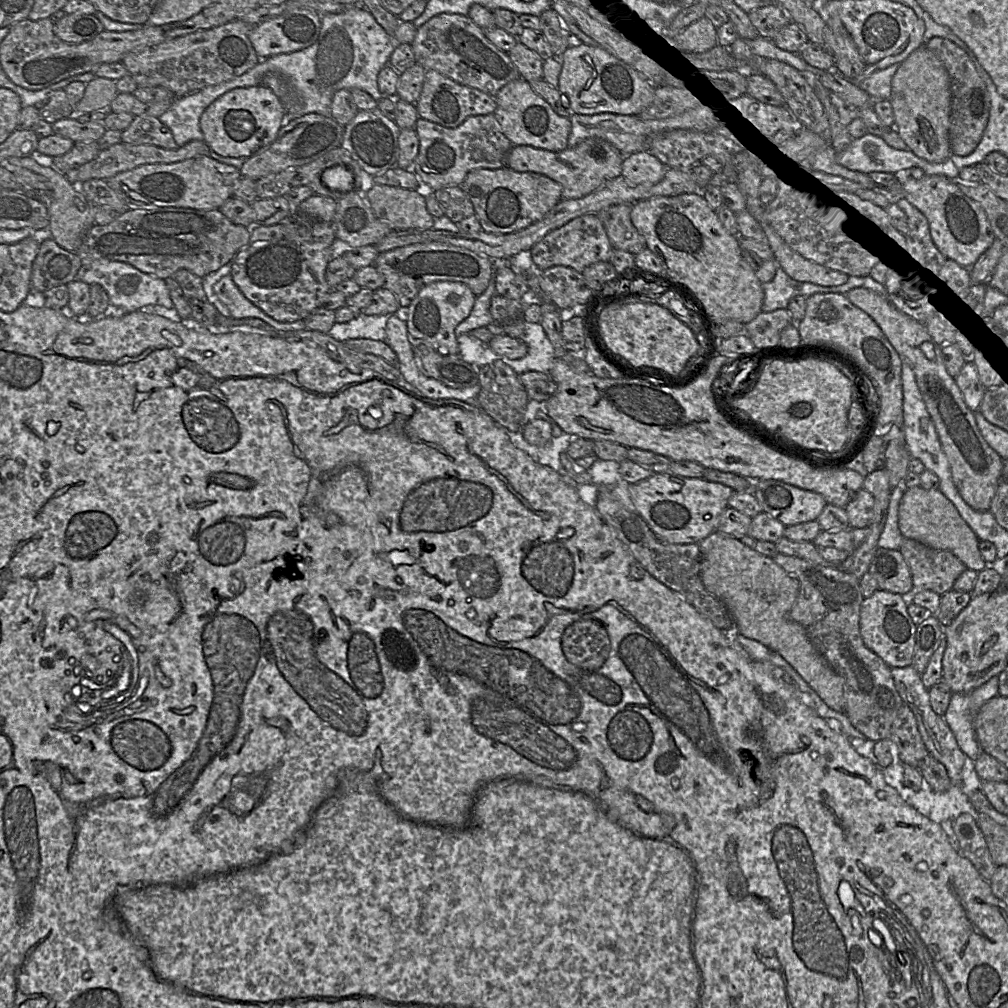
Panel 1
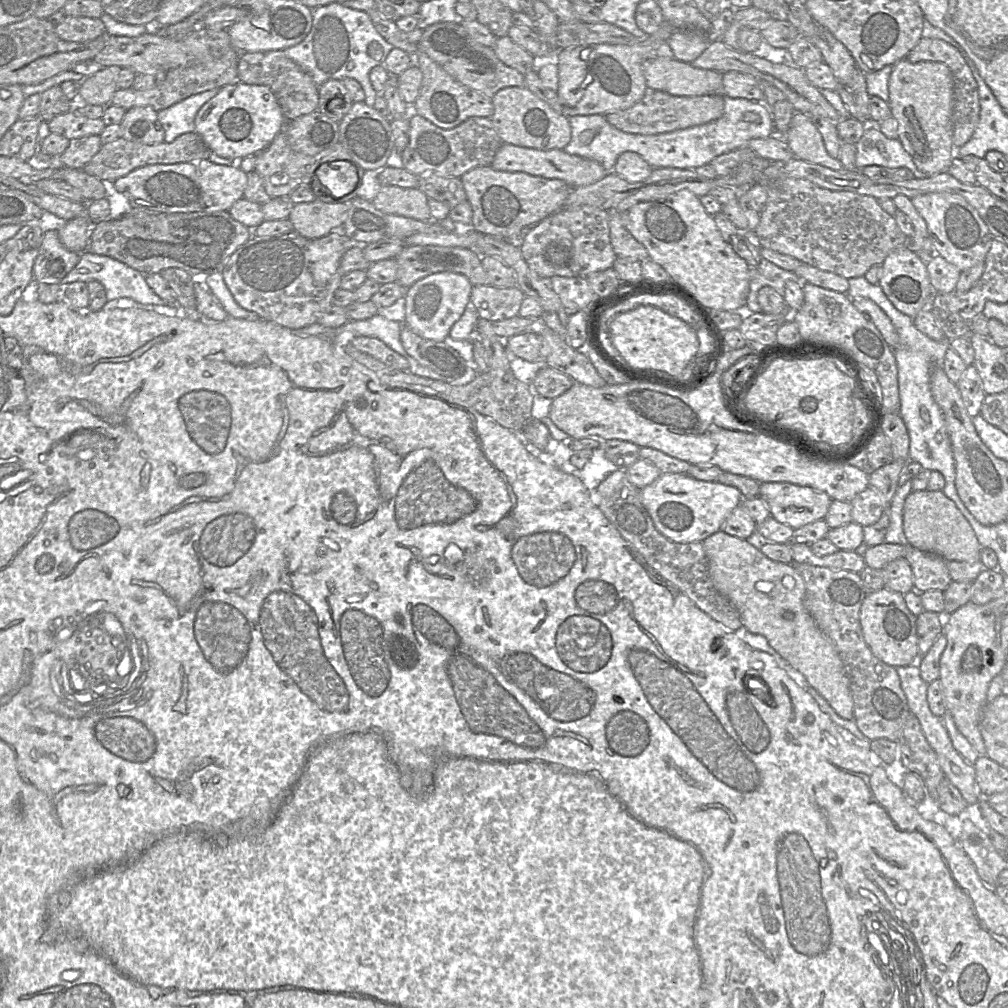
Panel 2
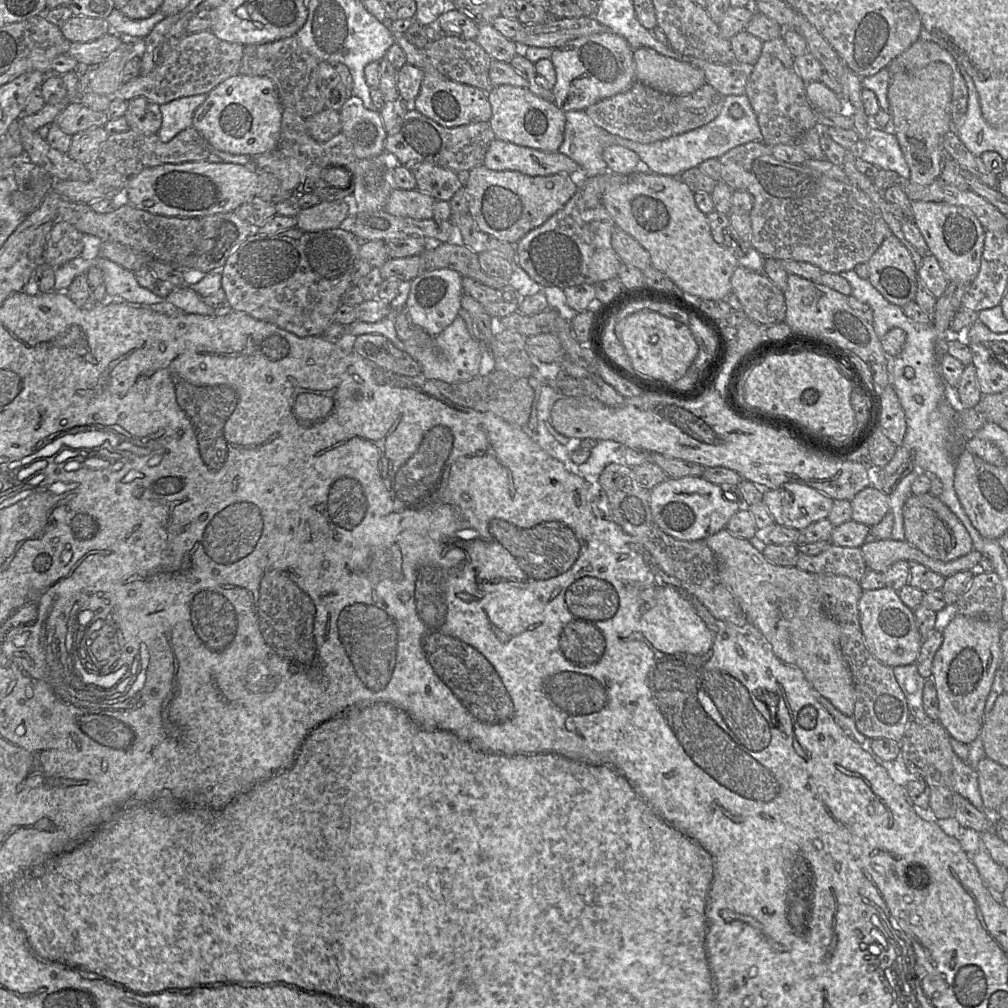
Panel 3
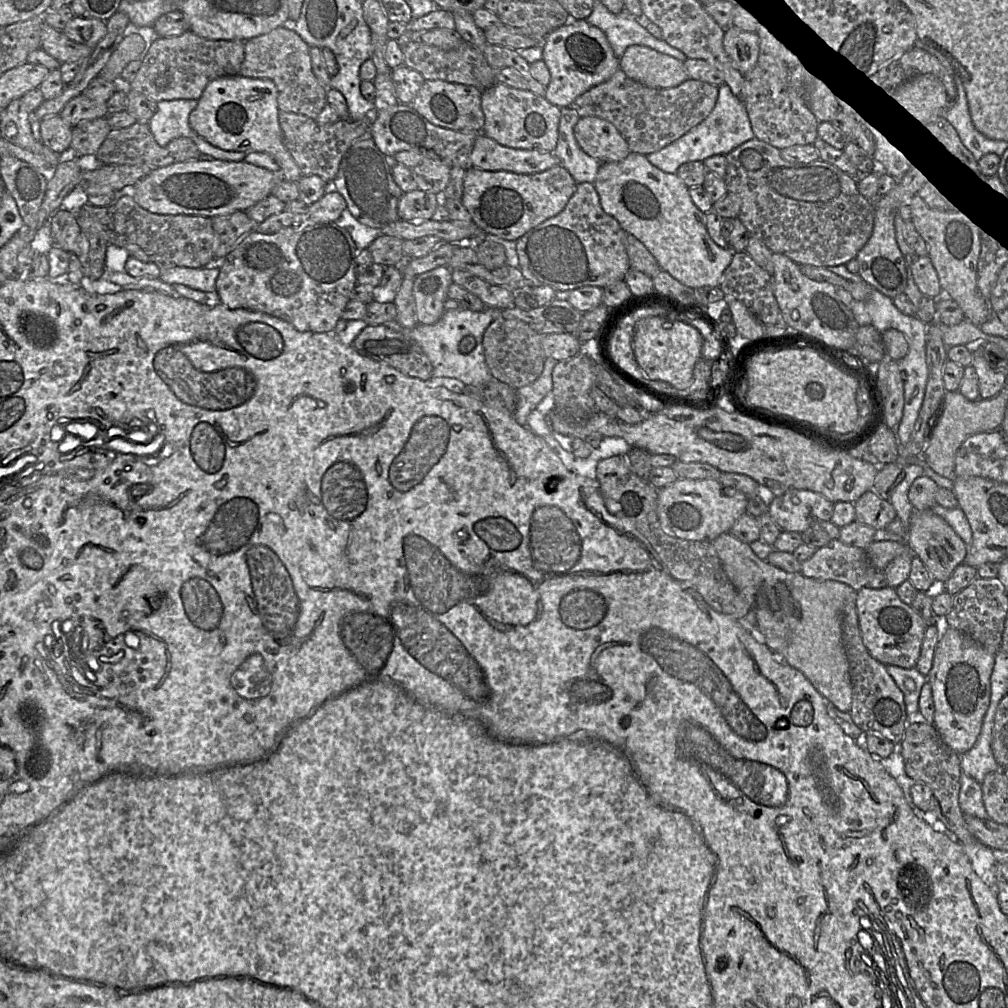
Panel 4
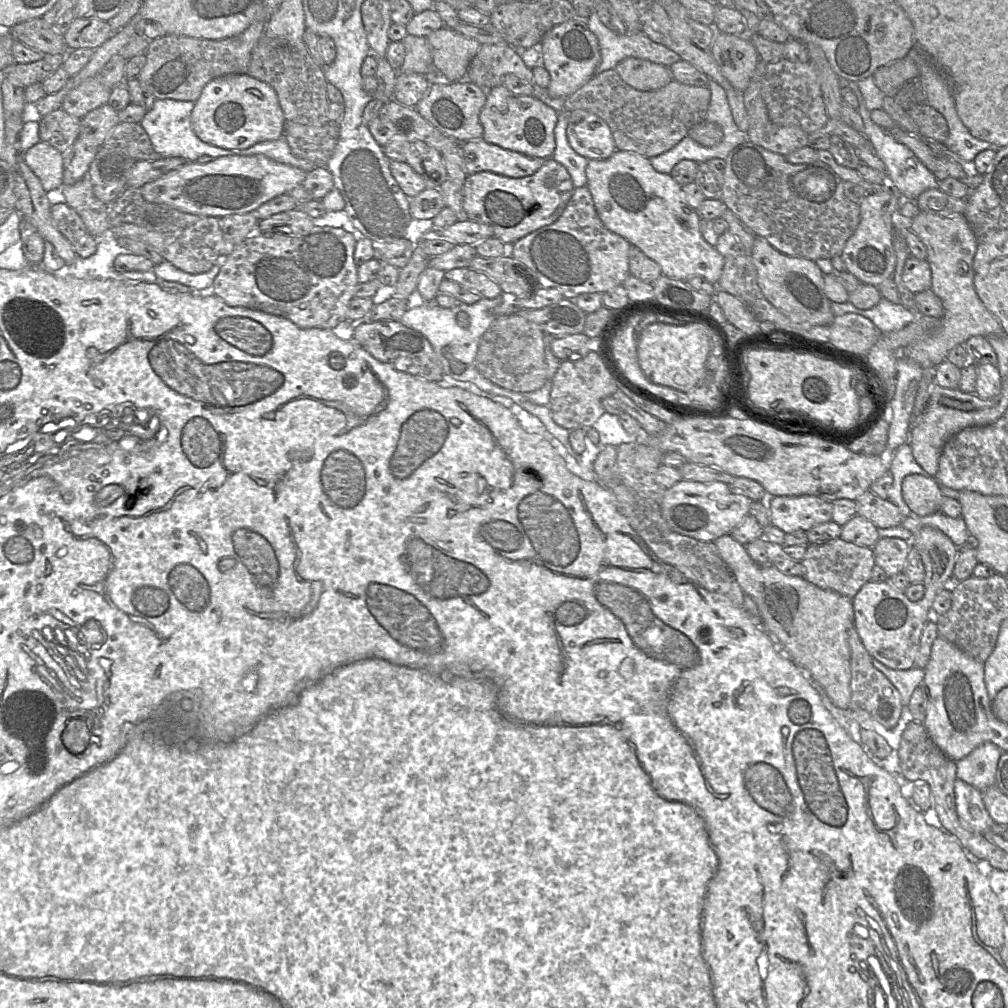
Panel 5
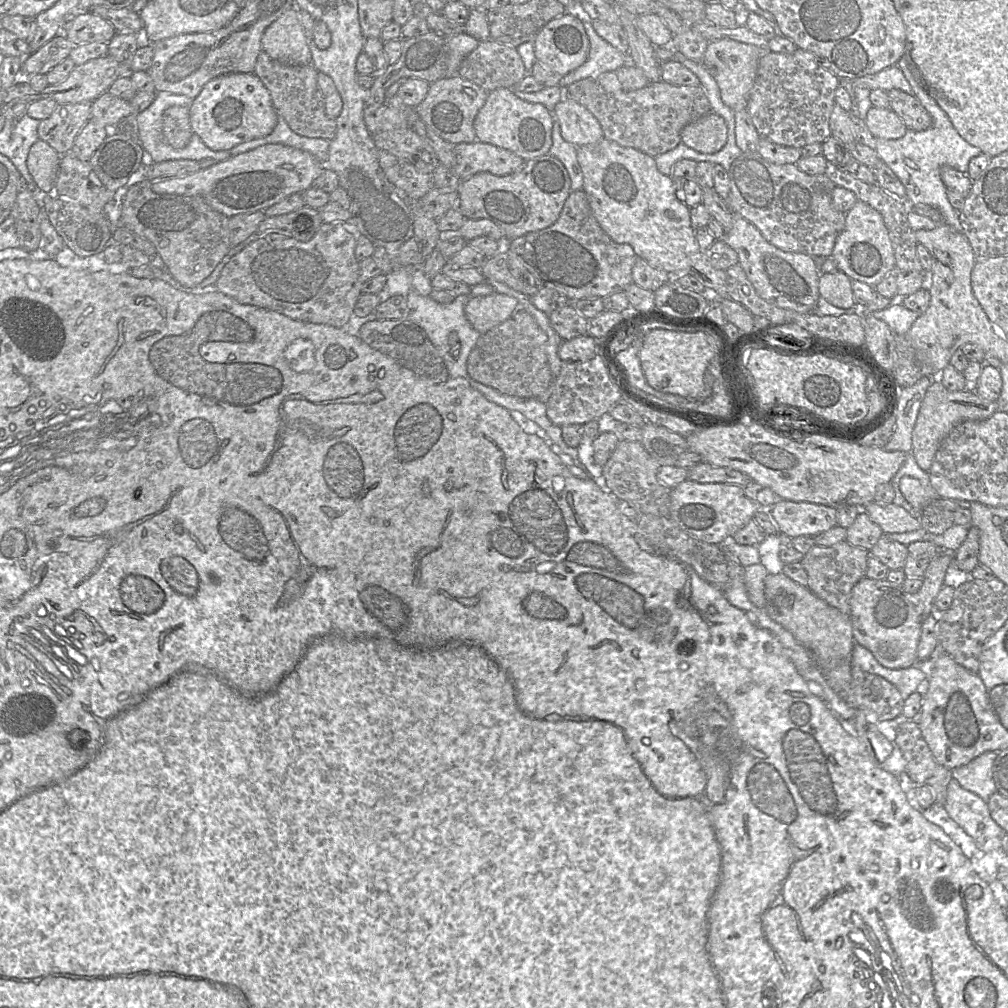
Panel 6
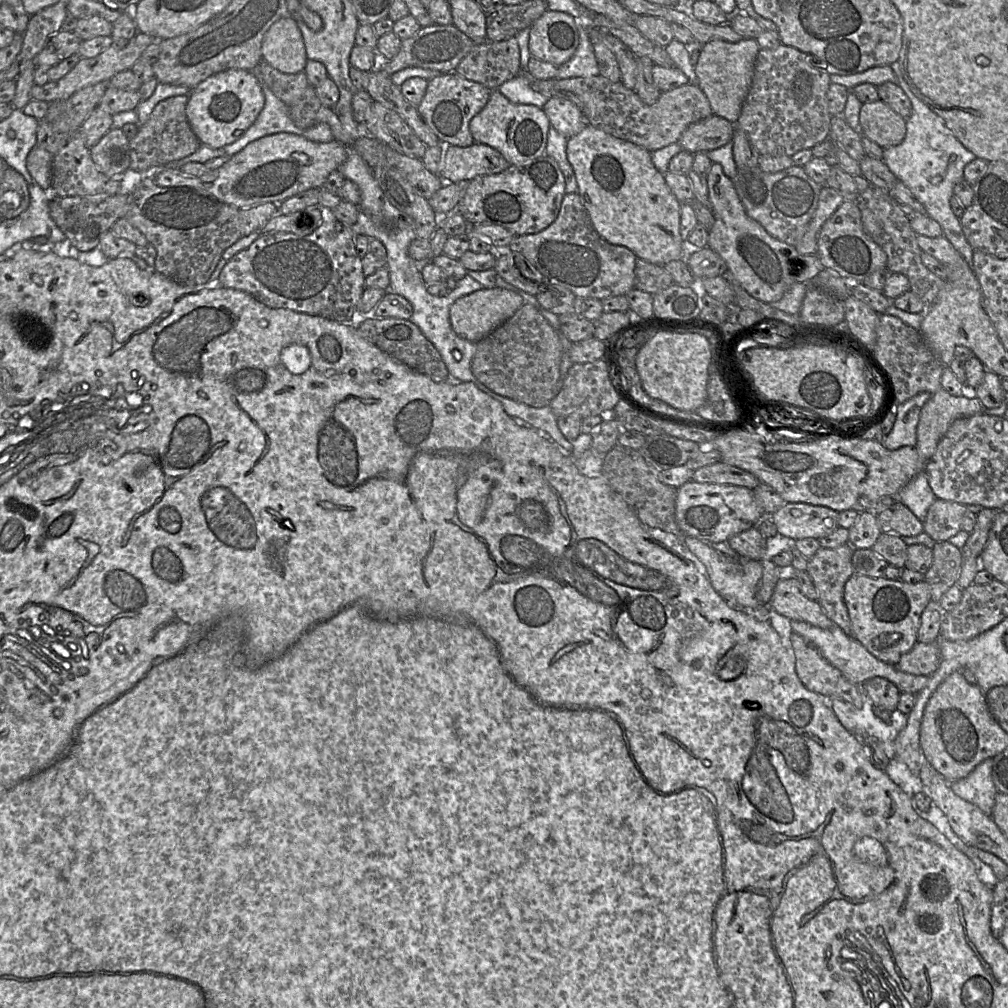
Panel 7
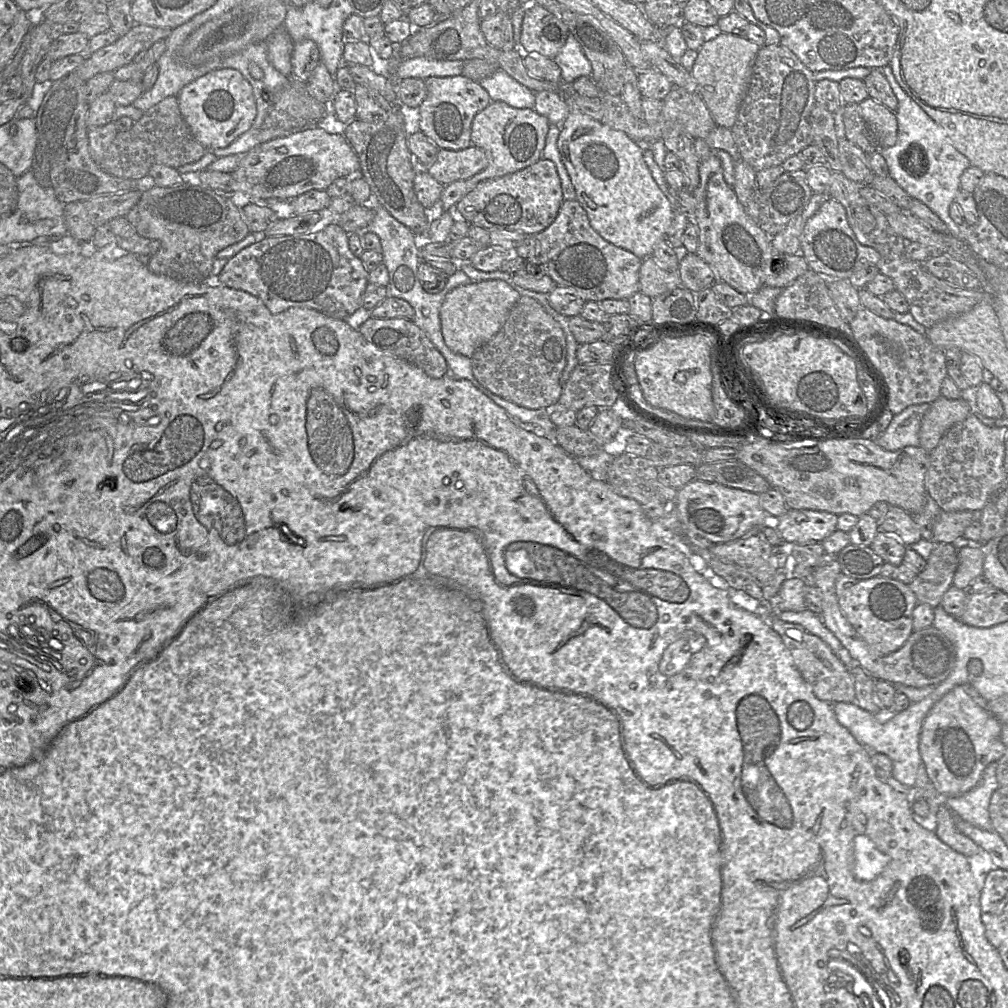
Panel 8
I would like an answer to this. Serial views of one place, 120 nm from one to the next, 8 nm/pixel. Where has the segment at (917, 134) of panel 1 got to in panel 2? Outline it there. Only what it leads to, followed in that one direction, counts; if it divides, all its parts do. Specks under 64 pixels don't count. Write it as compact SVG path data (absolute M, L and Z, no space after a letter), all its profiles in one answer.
M906 58L893 65L888 81L891 116L897 121L898 139L918 170L926 176L946 171L955 156L953 145L953 76L941 62L911 63Z

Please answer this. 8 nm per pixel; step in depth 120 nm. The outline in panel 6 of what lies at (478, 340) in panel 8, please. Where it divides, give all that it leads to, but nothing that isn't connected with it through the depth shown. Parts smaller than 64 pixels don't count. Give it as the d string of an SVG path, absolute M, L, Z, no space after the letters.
M501 293L472 298L464 313L470 325L480 334L485 334L509 319L520 308L517 299Z

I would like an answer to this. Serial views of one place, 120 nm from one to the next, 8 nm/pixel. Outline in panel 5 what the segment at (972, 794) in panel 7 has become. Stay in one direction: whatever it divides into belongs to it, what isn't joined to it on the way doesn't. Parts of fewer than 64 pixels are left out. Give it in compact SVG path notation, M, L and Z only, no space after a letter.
M985 742L970 754L956 761L957 779L980 791L994 786L999 759L1003 751L992 742Z

